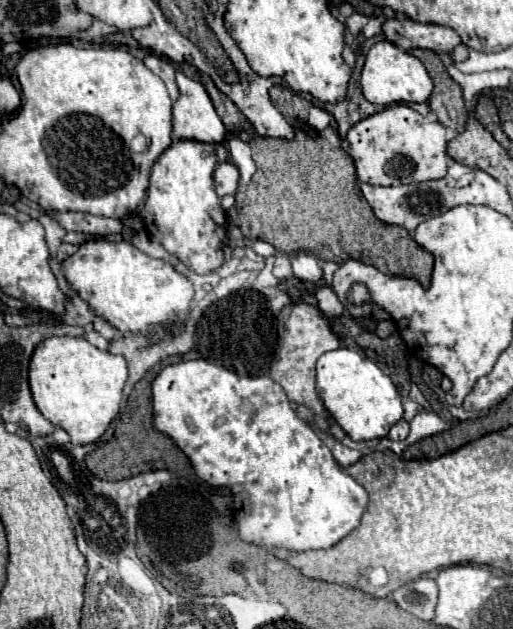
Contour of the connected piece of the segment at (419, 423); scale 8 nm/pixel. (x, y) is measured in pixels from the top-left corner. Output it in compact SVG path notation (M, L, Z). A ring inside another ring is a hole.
M422 410L422 412L418 412L418 414L412 418L412 422L410 422L410 434L408 434L408 438L406 438L404 442L406 442L406 446L410 446L410 444L414 444L414 442L418 442L418 440L422 440L422 438L426 438L426 436L444 432L444 430L452 428L454 424L456 424L456 420L446 422L446 420L442 420L438 414Z

